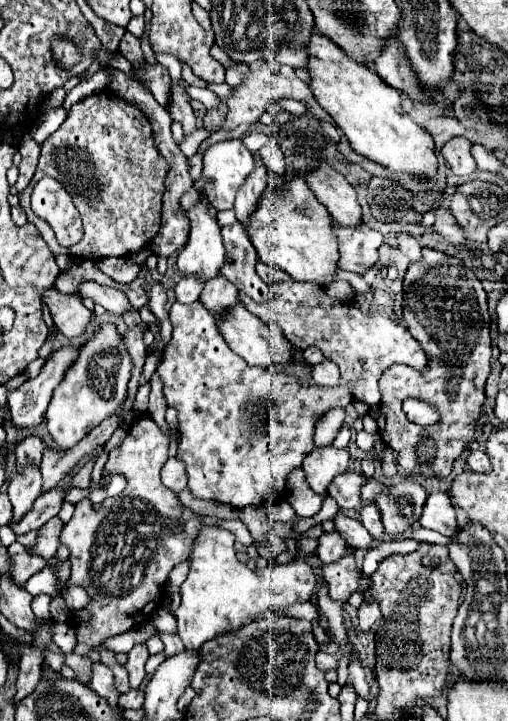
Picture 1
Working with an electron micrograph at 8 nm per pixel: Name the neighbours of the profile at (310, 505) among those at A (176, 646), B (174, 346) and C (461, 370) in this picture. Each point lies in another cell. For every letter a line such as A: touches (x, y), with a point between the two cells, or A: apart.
A: apart
B: touches (286, 477)
C: apart

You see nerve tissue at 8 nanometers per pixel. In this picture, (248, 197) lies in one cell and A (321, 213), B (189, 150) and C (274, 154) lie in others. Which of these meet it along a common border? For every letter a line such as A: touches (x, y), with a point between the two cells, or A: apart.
A: touches (258, 205)
B: apart
C: touches (263, 163)

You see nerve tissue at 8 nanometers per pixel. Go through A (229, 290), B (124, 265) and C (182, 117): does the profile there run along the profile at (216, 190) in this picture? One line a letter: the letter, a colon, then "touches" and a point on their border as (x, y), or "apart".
A: apart
B: apart
C: apart

